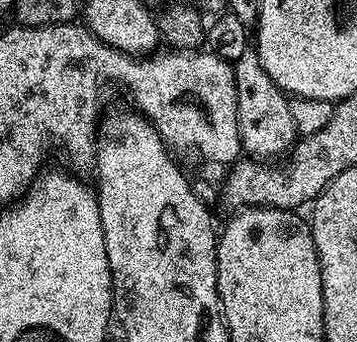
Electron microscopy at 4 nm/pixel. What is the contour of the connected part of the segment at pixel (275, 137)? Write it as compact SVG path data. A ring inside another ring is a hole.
M249 48L243 52L234 62L232 70L237 88L237 120L242 151L261 160L286 155L299 134L286 93L269 76L256 49Z

